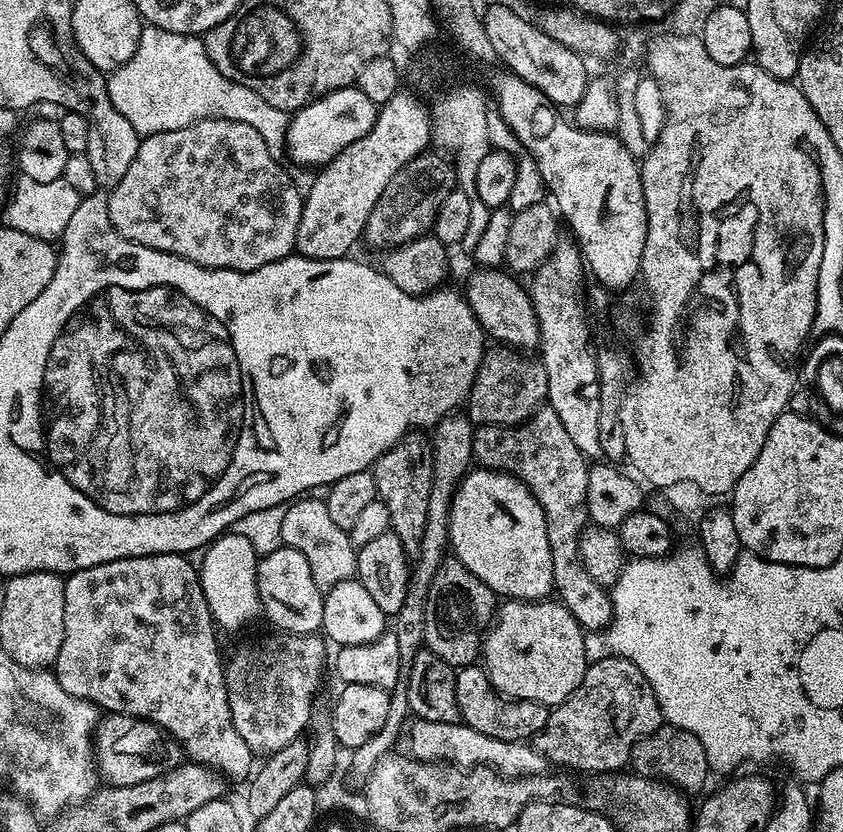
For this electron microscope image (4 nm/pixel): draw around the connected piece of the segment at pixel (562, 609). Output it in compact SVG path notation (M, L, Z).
M556 598L505 599L495 609L494 615L496 621L493 622L492 629L482 636L482 667L488 673L489 682L501 696L509 700L533 700L545 706L555 706L561 704L570 694L574 694L574 690L578 690L590 663L584 645L586 632L565 604Z

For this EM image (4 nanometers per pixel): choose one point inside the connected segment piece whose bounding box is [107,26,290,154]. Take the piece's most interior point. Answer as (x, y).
(169, 83)

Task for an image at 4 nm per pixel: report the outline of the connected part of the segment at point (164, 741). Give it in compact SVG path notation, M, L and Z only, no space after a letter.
M114 712L105 715L97 723L94 733L94 755L97 773L102 777L105 785L114 788L118 786L134 786L138 782L150 782L169 771L171 743L164 729L153 724L151 720L141 720L138 716L125 716L122 712Z

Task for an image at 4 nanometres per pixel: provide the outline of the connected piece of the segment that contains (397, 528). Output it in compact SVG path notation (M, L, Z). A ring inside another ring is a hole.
M413 430L390 446L371 466L376 494L388 511L388 526L398 538L409 558L416 558L426 529L432 486L432 446L423 431Z

